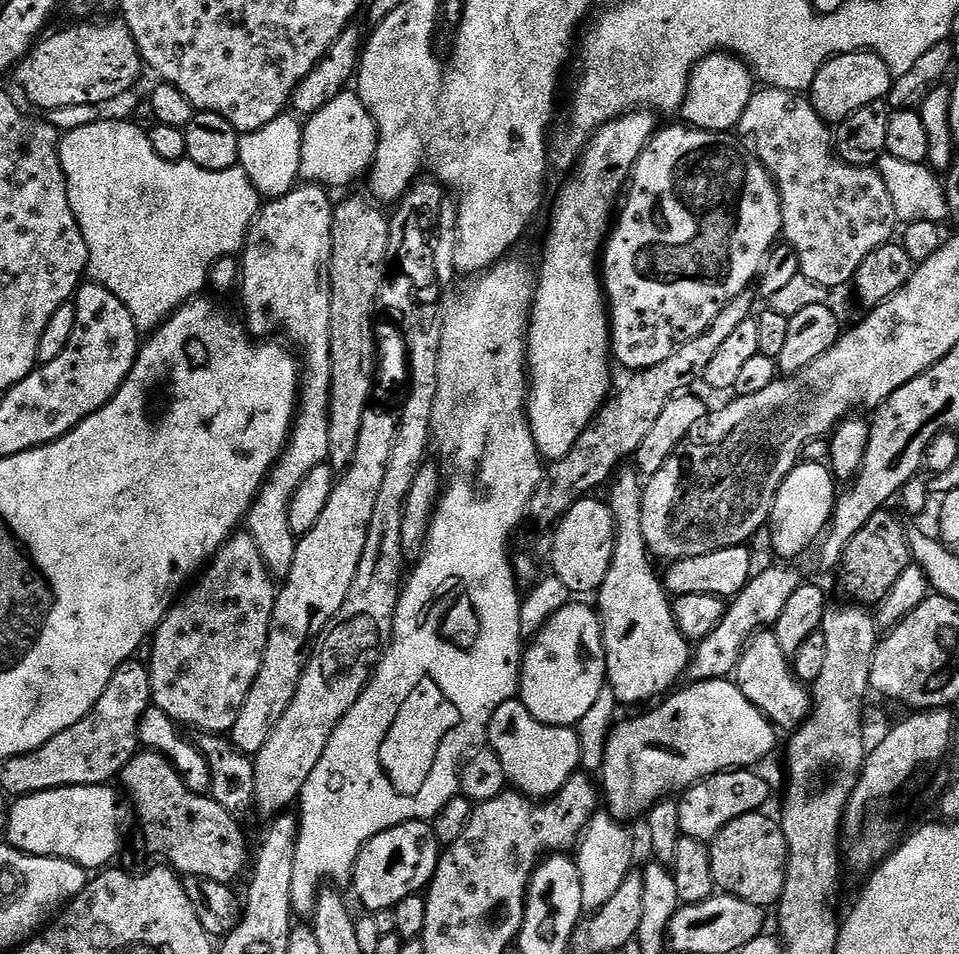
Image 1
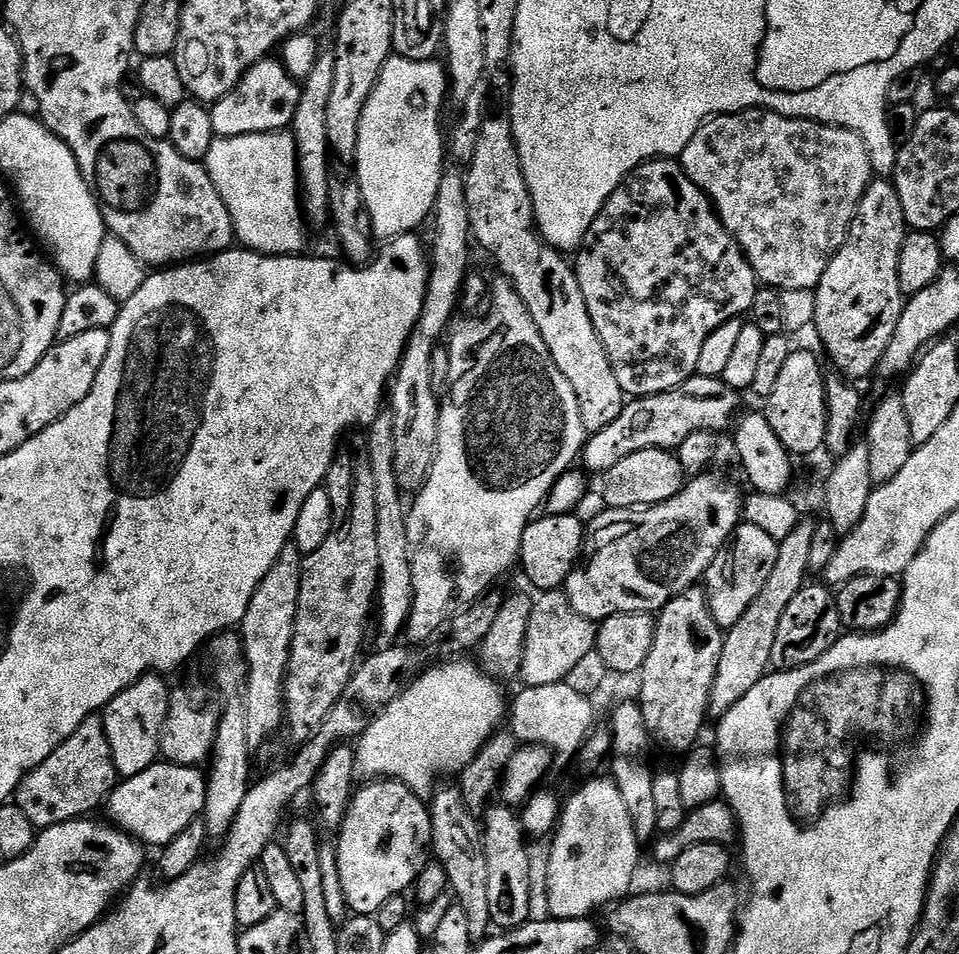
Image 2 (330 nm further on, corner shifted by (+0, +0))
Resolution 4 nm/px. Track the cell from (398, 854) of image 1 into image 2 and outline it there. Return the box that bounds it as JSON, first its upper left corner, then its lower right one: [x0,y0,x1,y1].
[335,778,432,916]

